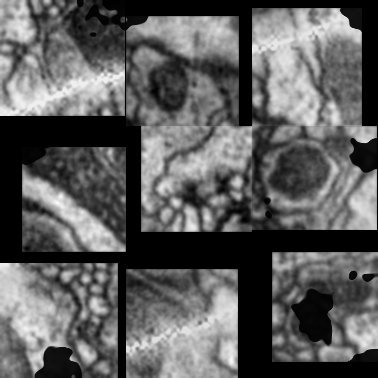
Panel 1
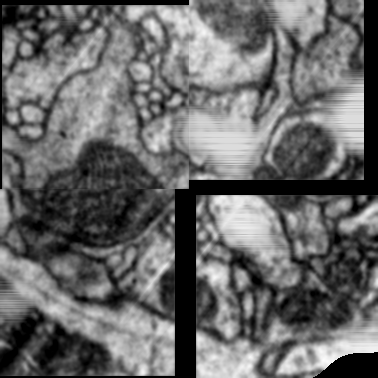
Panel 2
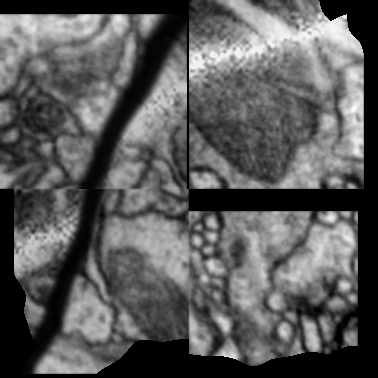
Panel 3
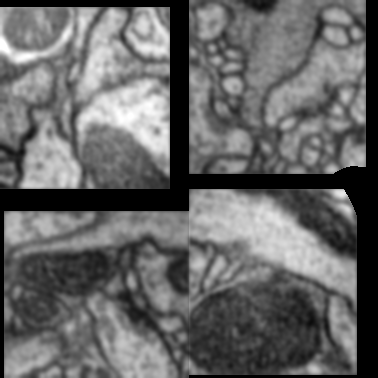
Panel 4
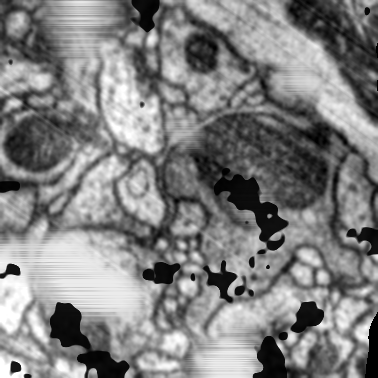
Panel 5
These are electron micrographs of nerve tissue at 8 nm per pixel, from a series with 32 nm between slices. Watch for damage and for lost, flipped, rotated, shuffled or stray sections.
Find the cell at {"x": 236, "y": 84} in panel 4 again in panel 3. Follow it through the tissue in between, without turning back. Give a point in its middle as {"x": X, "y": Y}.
{"x": 215, "y": 266}

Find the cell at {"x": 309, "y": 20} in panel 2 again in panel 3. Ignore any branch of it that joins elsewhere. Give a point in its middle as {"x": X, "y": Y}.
{"x": 78, "y": 308}

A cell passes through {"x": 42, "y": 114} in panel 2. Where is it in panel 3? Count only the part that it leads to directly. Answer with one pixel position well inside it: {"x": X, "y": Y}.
{"x": 329, "y": 216}

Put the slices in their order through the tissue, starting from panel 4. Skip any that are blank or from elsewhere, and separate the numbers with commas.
4, 5, 2, 1, 3

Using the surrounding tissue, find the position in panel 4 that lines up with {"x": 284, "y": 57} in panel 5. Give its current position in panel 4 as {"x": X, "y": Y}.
{"x": 238, "y": 227}

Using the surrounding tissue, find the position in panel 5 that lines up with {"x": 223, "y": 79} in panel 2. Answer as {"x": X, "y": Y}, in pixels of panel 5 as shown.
{"x": 98, "y": 235}

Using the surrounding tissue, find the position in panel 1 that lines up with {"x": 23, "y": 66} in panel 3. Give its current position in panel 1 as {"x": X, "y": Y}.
{"x": 299, "y": 272}

